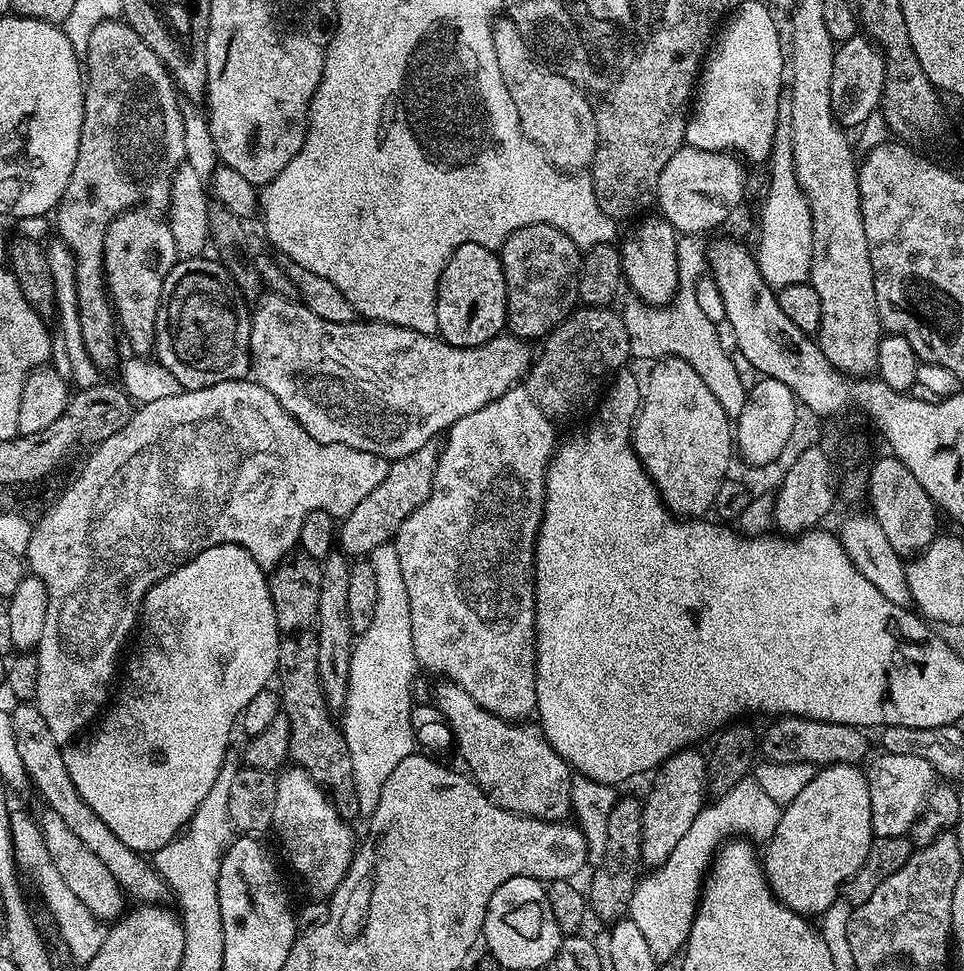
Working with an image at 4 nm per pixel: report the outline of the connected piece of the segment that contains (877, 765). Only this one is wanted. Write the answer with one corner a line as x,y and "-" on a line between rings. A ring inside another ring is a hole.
884,752
873,762
867,765
866,775
870,786
870,818
872,819
872,834
877,836
908,836
914,822
925,811
928,795
931,794
937,783
938,774
926,762
926,758
910,758
910,754
890,754

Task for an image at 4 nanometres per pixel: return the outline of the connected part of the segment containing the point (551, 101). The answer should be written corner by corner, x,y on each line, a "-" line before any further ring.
493,19
492,37
498,71
502,73
502,82
514,102
514,110
518,110
518,122
524,135
529,136
545,158
560,171
576,174
587,169
598,142
598,132
592,127
590,104
584,104
585,101
577,96
579,90
568,79
533,55
512,20

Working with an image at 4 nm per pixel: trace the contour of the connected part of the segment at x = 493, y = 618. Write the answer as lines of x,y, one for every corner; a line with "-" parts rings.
522,386
511,388
494,398
494,402
474,410
474,414
466,414
466,418
458,418
458,422
454,422
443,437
430,498
426,498
426,502
418,506
418,510
414,510
406,522
402,522
394,537
398,562
402,566
402,579
406,582
406,594
410,594
410,634
414,638
417,665
421,669
440,672
436,674
443,674
462,686
462,690
466,690
466,694
470,694
470,698
474,698
482,710
490,710
490,714
503,720
517,722
527,721
536,710
536,574
532,567
536,561
536,535
540,532
540,523
544,517
548,464
558,444
552,424
549,416
534,406
530,394

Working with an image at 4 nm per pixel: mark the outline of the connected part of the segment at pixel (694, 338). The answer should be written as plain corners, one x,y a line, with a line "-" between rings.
686,280
681,281
676,295
663,306
632,298
622,308
622,315
626,334
630,338
630,353
635,359
637,356
640,360
655,362
663,360
665,356
677,356
690,362
690,366
694,366
694,370
702,374
702,382
710,386
710,394
718,398
718,406
726,410
729,420
735,422
739,418
749,389
736,369
737,361
728,357
728,352
716,333
719,332
718,325
710,322
710,318
706,318
706,314
702,314
702,309
698,307
698,298
694,298
694,287
690,282
688,284

